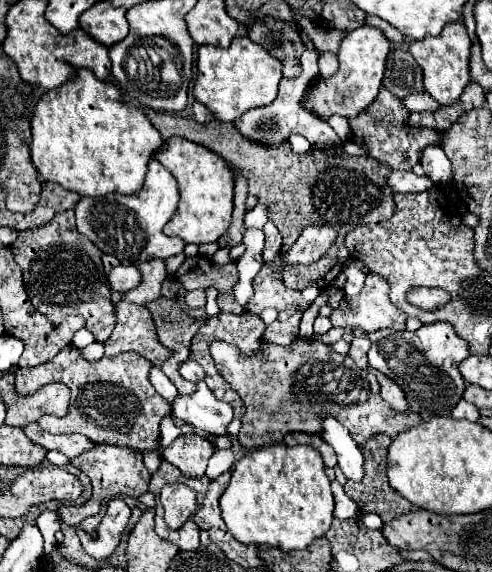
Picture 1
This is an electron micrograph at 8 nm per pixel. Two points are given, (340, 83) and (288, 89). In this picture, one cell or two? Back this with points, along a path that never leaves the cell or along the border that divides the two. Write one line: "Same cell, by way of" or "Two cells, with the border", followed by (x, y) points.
Two cells, with the border (319, 79), (312, 83), (306, 95), (304, 95), (302, 105), (304, 109), (312, 112), (315, 116), (326, 120)

